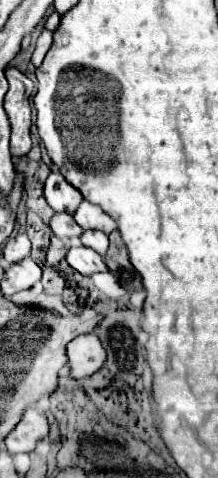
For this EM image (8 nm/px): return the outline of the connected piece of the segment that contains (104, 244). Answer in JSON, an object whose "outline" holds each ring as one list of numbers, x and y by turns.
{"outline":[[85,231,83,237,81,237,81,243,85,247,91,247,93,251,97,251,99,255,105,255,107,253,107,247,109,247,109,239,105,233,99,233,99,231]]}

